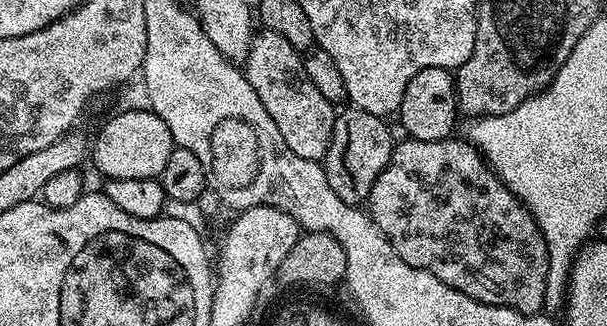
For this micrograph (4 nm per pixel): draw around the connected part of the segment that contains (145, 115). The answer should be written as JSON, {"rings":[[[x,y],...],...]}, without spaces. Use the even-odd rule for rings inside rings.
{"rings":[[[149,108],[143,110],[122,110],[114,114],[92,138],[92,162],[103,174],[103,179],[158,178],[164,172],[164,164],[174,150],[174,137],[168,132],[168,124],[160,120]]]}

